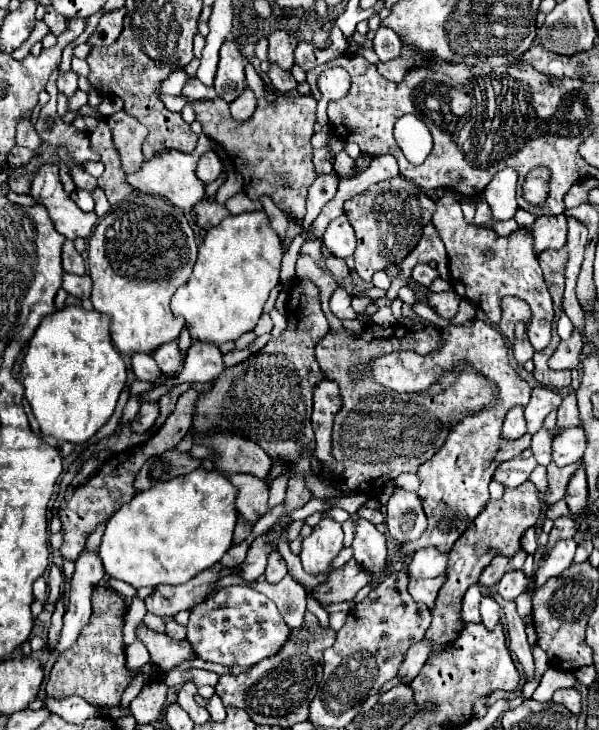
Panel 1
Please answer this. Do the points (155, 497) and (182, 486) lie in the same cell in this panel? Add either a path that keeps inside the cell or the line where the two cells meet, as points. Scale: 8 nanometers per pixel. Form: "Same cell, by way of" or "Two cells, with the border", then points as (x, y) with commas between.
Same cell, by way of (169, 495)

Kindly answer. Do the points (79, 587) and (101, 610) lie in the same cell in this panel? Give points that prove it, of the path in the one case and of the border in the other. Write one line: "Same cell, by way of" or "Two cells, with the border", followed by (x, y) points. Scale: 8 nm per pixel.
Two cells, with the border (59, 655), (76, 644), (76, 640), (80, 637), (80, 632), (89, 622), (92, 615), (91, 597), (93, 591), (99, 586)

